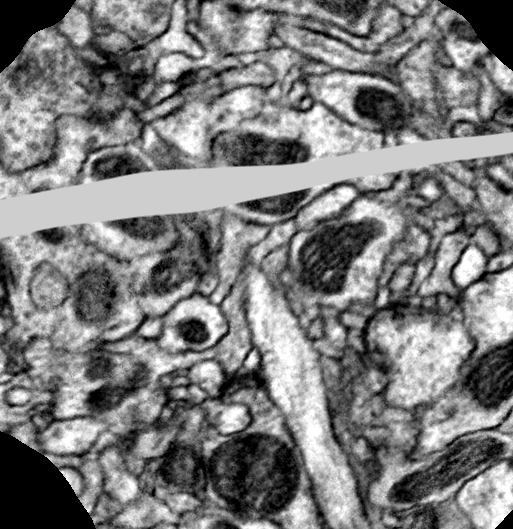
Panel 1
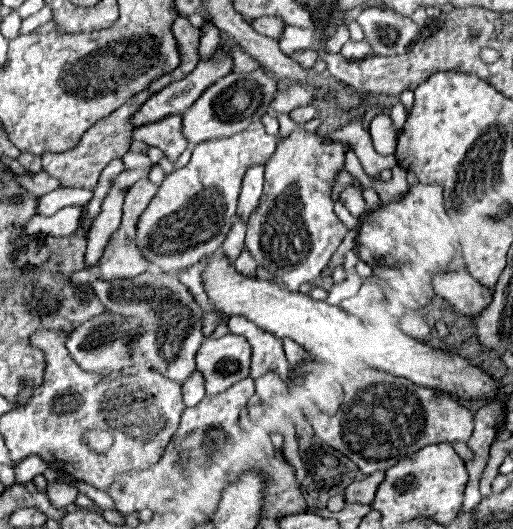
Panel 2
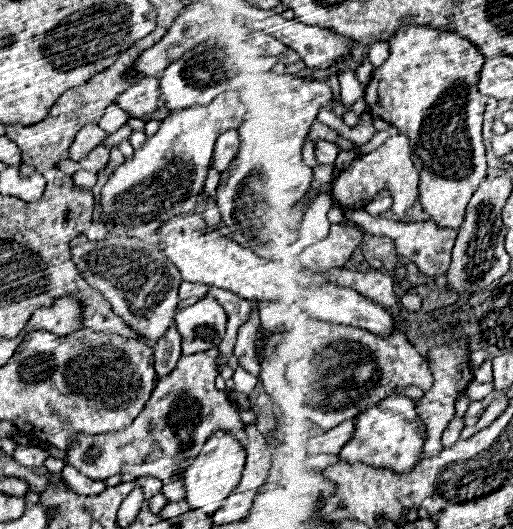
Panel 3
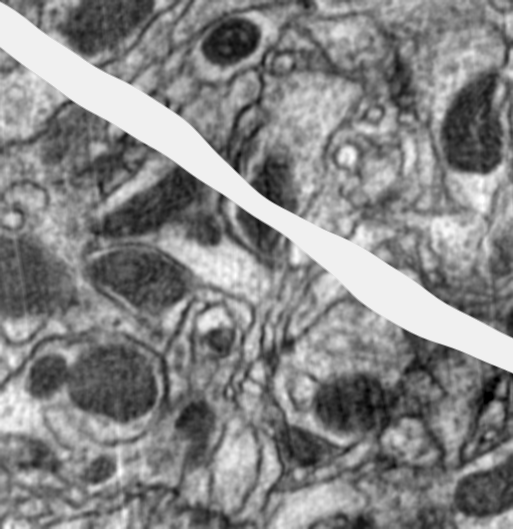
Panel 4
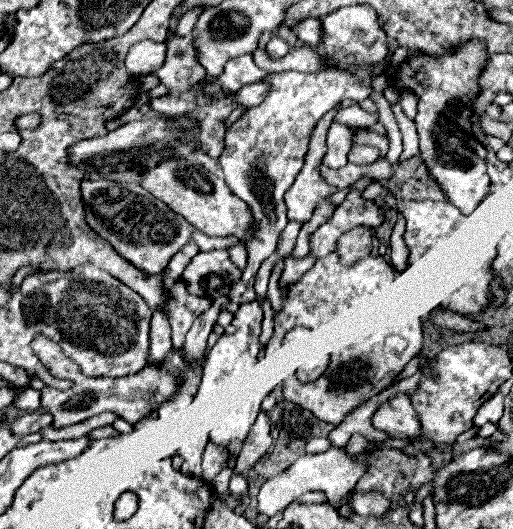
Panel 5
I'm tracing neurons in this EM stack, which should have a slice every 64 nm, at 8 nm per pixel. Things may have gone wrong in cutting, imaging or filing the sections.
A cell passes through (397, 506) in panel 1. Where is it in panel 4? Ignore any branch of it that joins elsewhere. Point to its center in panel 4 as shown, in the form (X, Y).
(507, 247)

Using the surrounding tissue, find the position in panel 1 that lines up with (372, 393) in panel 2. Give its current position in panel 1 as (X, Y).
(266, 445)

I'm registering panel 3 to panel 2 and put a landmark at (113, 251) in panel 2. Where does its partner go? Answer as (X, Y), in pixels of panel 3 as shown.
(84, 218)

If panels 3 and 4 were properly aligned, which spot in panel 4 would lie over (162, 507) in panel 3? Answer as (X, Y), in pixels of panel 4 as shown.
(174, 516)

